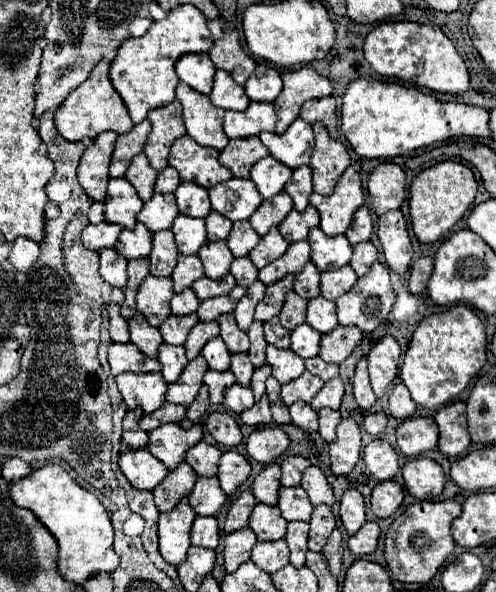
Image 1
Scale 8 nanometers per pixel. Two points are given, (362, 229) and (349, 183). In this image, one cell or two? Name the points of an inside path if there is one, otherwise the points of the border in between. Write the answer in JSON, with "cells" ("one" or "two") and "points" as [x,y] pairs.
{"cells":"two","points":[[346,234],[354,220],[356,211],[367,204]]}

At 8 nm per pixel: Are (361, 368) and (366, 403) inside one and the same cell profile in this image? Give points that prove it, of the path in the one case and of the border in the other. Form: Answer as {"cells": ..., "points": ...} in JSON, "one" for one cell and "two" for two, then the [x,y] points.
{"cells":"one","points":[[360,386]]}

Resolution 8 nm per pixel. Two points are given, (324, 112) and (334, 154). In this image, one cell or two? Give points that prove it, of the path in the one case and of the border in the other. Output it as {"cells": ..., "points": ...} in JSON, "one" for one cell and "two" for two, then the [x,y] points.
{"cells":"two","points":[[313,124],[323,123],[326,126],[328,133],[334,139],[341,139]]}

